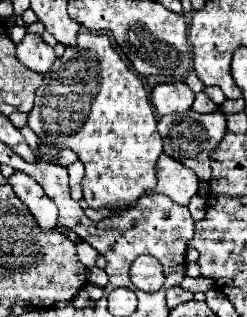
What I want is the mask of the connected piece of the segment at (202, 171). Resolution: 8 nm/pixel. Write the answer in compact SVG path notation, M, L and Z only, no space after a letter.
M195 110L185 114L171 114L163 116L157 124L157 130L163 138L163 152L181 164L195 170L201 182L207 182L211 178L211 152L219 146L219 140L227 134L227 118L221 110L211 114L199 114Z

